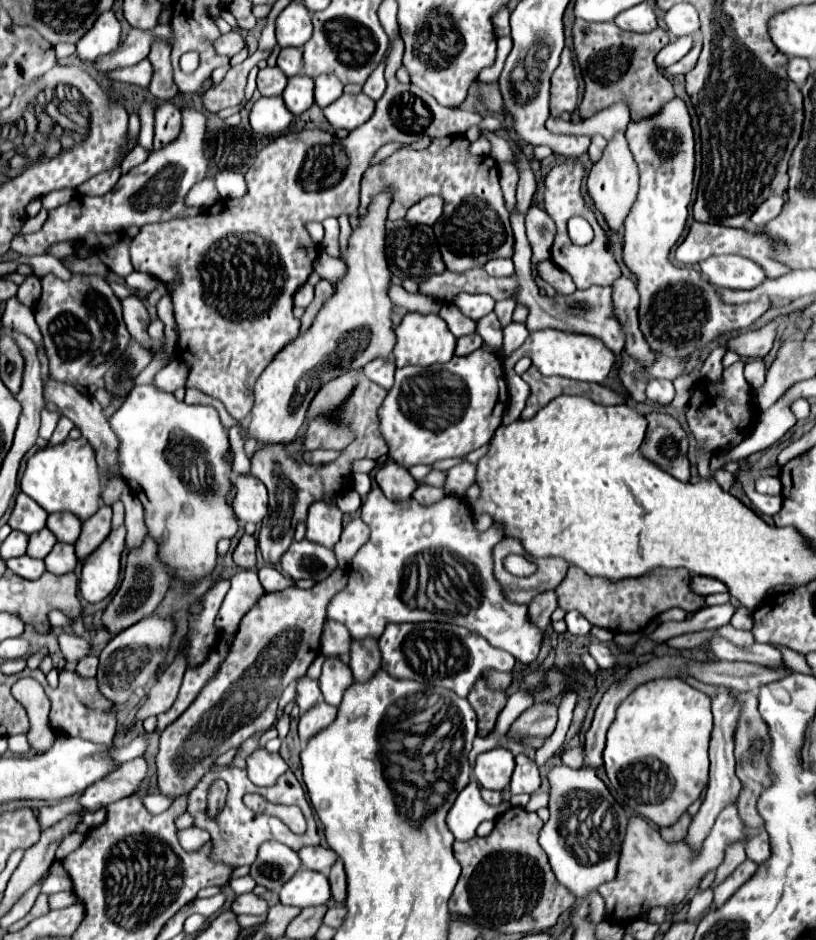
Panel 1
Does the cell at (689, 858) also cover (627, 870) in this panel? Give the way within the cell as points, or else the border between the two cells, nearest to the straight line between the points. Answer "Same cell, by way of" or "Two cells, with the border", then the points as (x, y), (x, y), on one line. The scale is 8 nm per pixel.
Same cell, by way of (657, 863)

